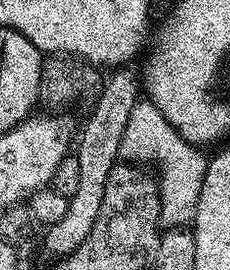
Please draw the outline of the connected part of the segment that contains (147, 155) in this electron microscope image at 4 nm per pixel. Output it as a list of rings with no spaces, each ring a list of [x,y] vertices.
[[[141,102],[133,108],[133,114],[129,116],[129,122],[125,125],[125,134],[121,138],[120,153],[131,162],[147,162],[152,160],[159,167],[157,179],[159,182],[159,201],[161,202],[160,221],[167,226],[187,226],[194,221],[197,202],[201,194],[201,186],[205,182],[205,170],[207,169],[208,157],[203,156],[202,147],[190,144],[177,130],[169,124],[169,118],[157,110],[157,106],[150,102]]]

